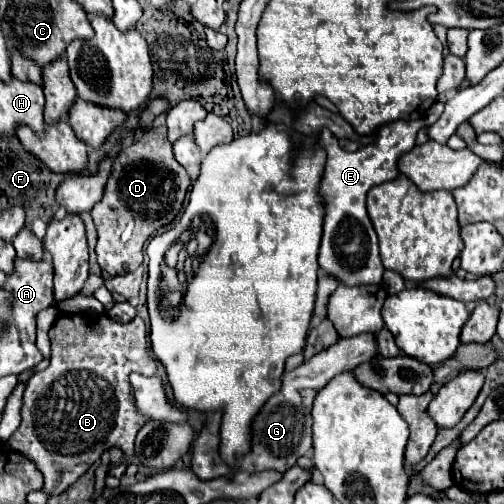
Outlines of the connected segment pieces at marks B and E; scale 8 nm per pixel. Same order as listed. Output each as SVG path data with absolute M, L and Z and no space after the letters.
M104 313L60 315L56 325L50 327L48 337L52 343L50 365L48 369L30 377L24 391L22 423L8 439L8 445L14 451L20 451L24 457L32 459L44 475L44 491L50 495L58 495L80 475L84 475L86 469L96 459L100 459L104 449L120 447L126 455L132 455L132 441L146 419L136 411L128 375L133 372L154 375L158 363L152 351L148 349L146 325L140 317L134 317L130 323L118 323Z
M436 101L426 116L416 121L398 119L382 127L375 140L370 145L362 146L355 152L344 151L338 139L328 131L322 129L318 135L316 145L324 147L326 151L326 165L318 185L318 195L324 201L324 233L320 243L320 267L332 275L336 275L342 283L360 285L360 283L380 283L384 267L378 255L378 237L366 213L366 193L385 182L395 180L400 172L398 159L416 145L416 133L420 127L431 125L439 119L445 104Z

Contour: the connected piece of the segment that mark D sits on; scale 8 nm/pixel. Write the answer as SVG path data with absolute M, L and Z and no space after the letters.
M166 125L148 129L130 147L124 147L114 159L102 201L98 201L92 209L92 219L98 231L98 265L108 275L136 271L144 261L144 243L150 235L156 233L156 229L172 223L180 215L188 187L190 177L174 159L172 143L168 143L166 135Z

